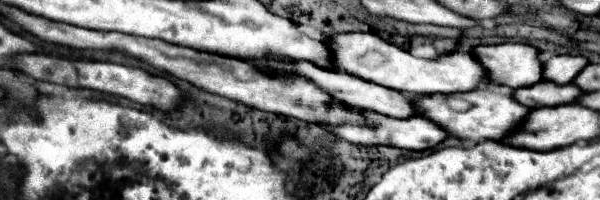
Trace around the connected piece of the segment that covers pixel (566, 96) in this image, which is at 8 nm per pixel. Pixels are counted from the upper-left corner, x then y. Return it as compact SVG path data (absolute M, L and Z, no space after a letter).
M542 80L540 84L534 84L530 88L518 88L512 92L512 96L528 108L574 104L582 94L584 94L584 90L580 90L576 84L562 84L560 86L550 80Z

